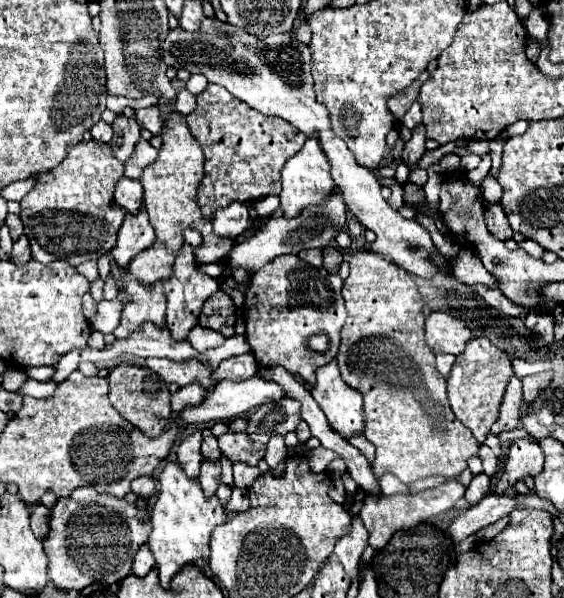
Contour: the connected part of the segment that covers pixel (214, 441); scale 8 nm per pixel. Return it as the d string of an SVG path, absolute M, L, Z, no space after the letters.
M202 430L202 458L204 460L220 460L220 450L218 450L218 438L210 434L210 430Z

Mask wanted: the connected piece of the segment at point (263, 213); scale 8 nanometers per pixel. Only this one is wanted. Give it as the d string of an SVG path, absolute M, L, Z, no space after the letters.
M264 196L264 198L260 198L260 200L254 204L254 208L256 208L256 212L258 212L260 218L272 216L272 212L274 212L278 206L280 206L280 198L278 198L278 196Z

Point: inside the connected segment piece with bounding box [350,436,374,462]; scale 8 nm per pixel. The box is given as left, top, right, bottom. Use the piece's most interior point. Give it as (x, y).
(360, 442)

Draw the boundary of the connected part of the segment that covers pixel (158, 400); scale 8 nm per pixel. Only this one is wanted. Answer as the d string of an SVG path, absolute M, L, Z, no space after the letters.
M120 364L110 370L108 376L110 382L110 402L112 406L124 416L128 422L132 422L140 432L144 432L148 438L160 436L170 420L172 420L172 410L170 410L170 392L168 384L156 376L150 368L138 368L130 364Z

